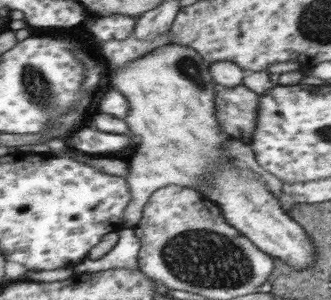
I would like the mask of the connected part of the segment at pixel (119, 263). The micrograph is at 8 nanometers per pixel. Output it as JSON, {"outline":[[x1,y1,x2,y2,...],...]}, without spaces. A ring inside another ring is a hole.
{"outline":[[125,228,118,232,118,239,113,247,101,258,91,260,83,259,77,266,71,268,75,273,85,272,90,274,113,268,137,268,137,252,139,239,135,237,133,228]]}

